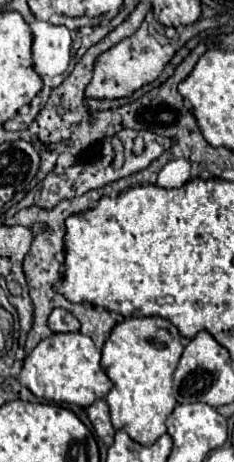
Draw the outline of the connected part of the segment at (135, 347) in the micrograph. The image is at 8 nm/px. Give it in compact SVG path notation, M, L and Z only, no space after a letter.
M160 316L150 318L126 318L124 322L116 324L104 342L102 348L102 368L108 374L108 378L114 382L112 390L106 396L106 402L110 406L112 424L116 430L124 430L132 440L136 440L142 446L150 446L166 432L166 418L172 414L176 400L172 396L172 374L178 366L178 360L182 356L184 346L180 344L178 328Z

